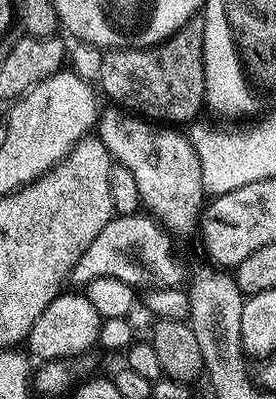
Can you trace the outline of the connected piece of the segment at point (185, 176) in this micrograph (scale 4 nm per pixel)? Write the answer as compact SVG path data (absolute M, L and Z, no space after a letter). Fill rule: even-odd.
M113 105L101 112L96 124L97 138L110 150L111 156L136 177L136 185L140 188L142 207L156 219L163 221L173 232L186 231L199 222L204 206L204 192L200 177L200 157L196 157L196 149L190 144L189 138L182 135L181 130L170 125L159 125L149 119L131 115Z

